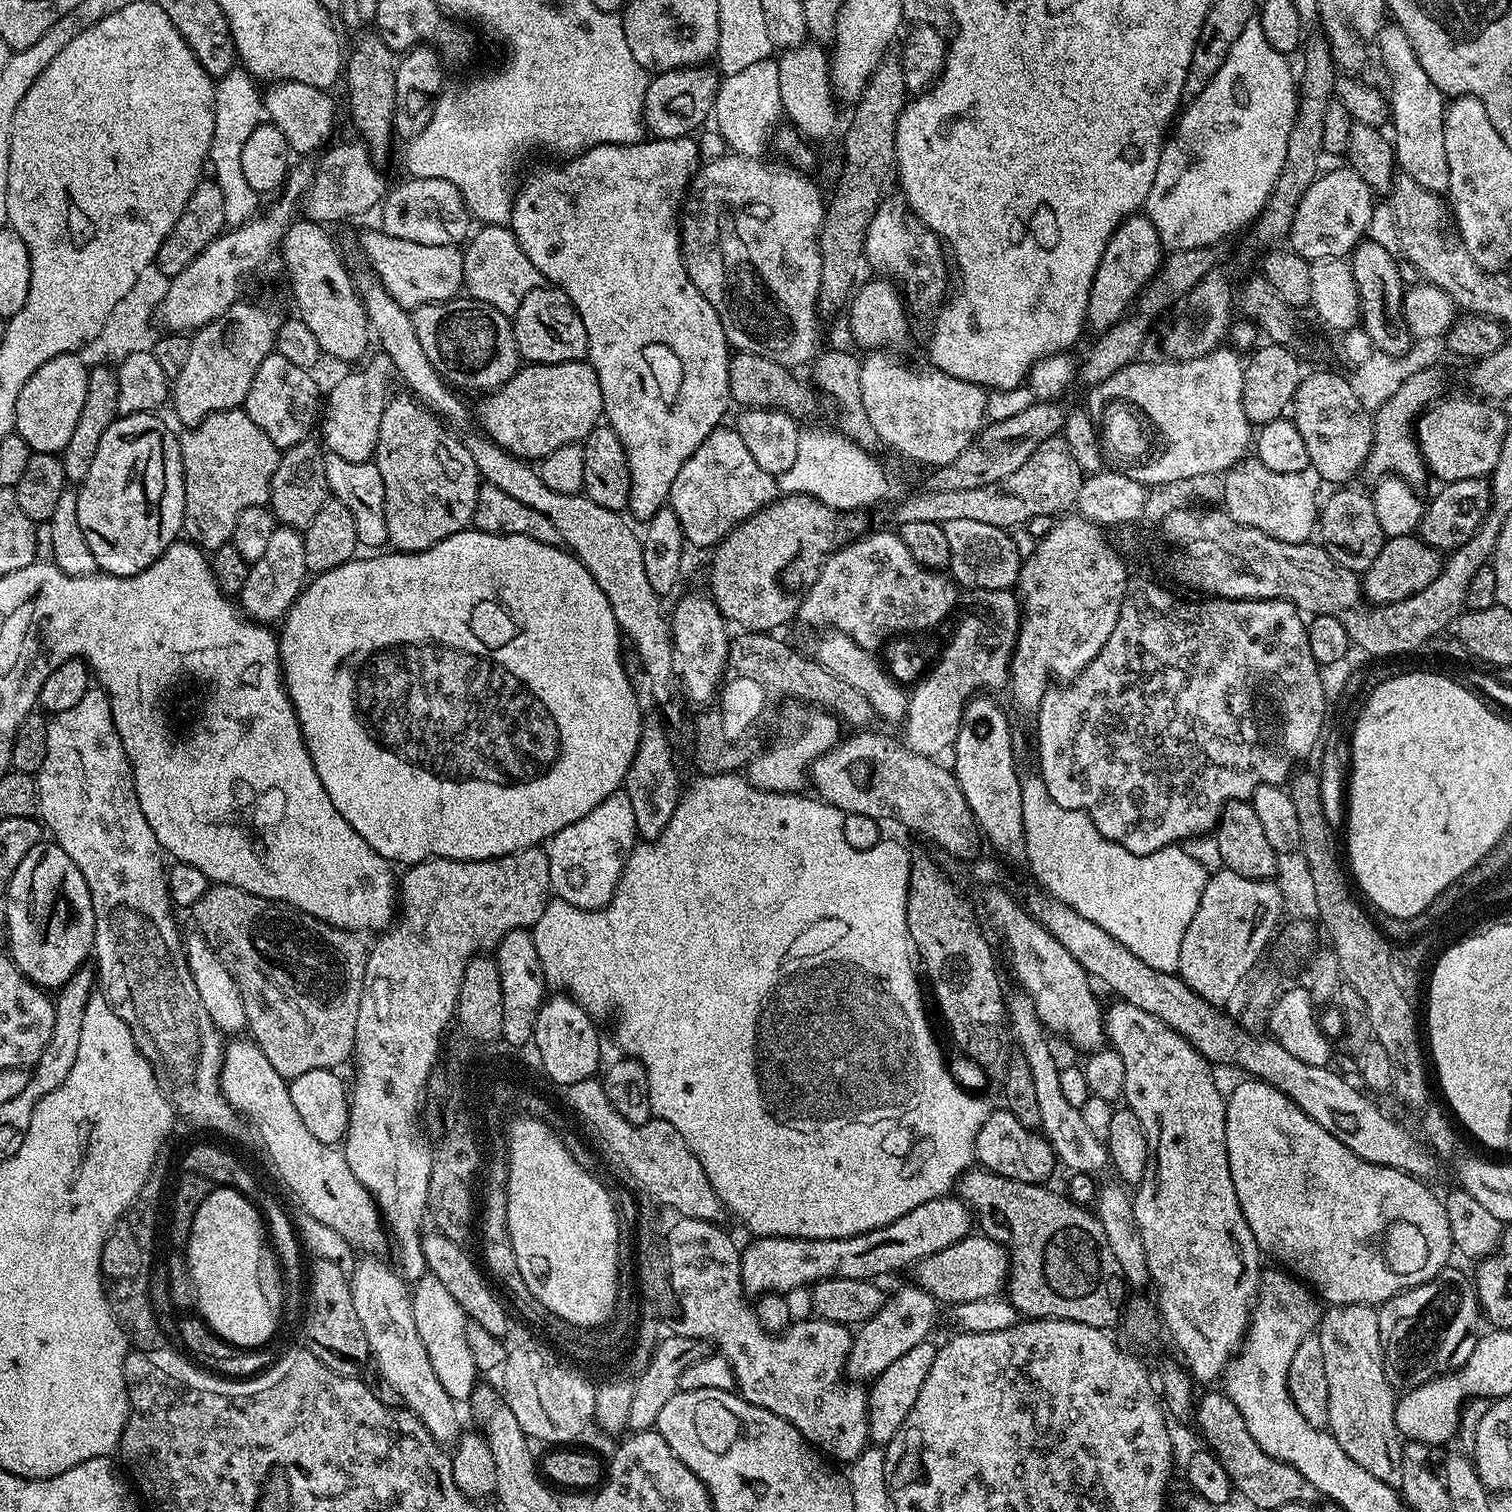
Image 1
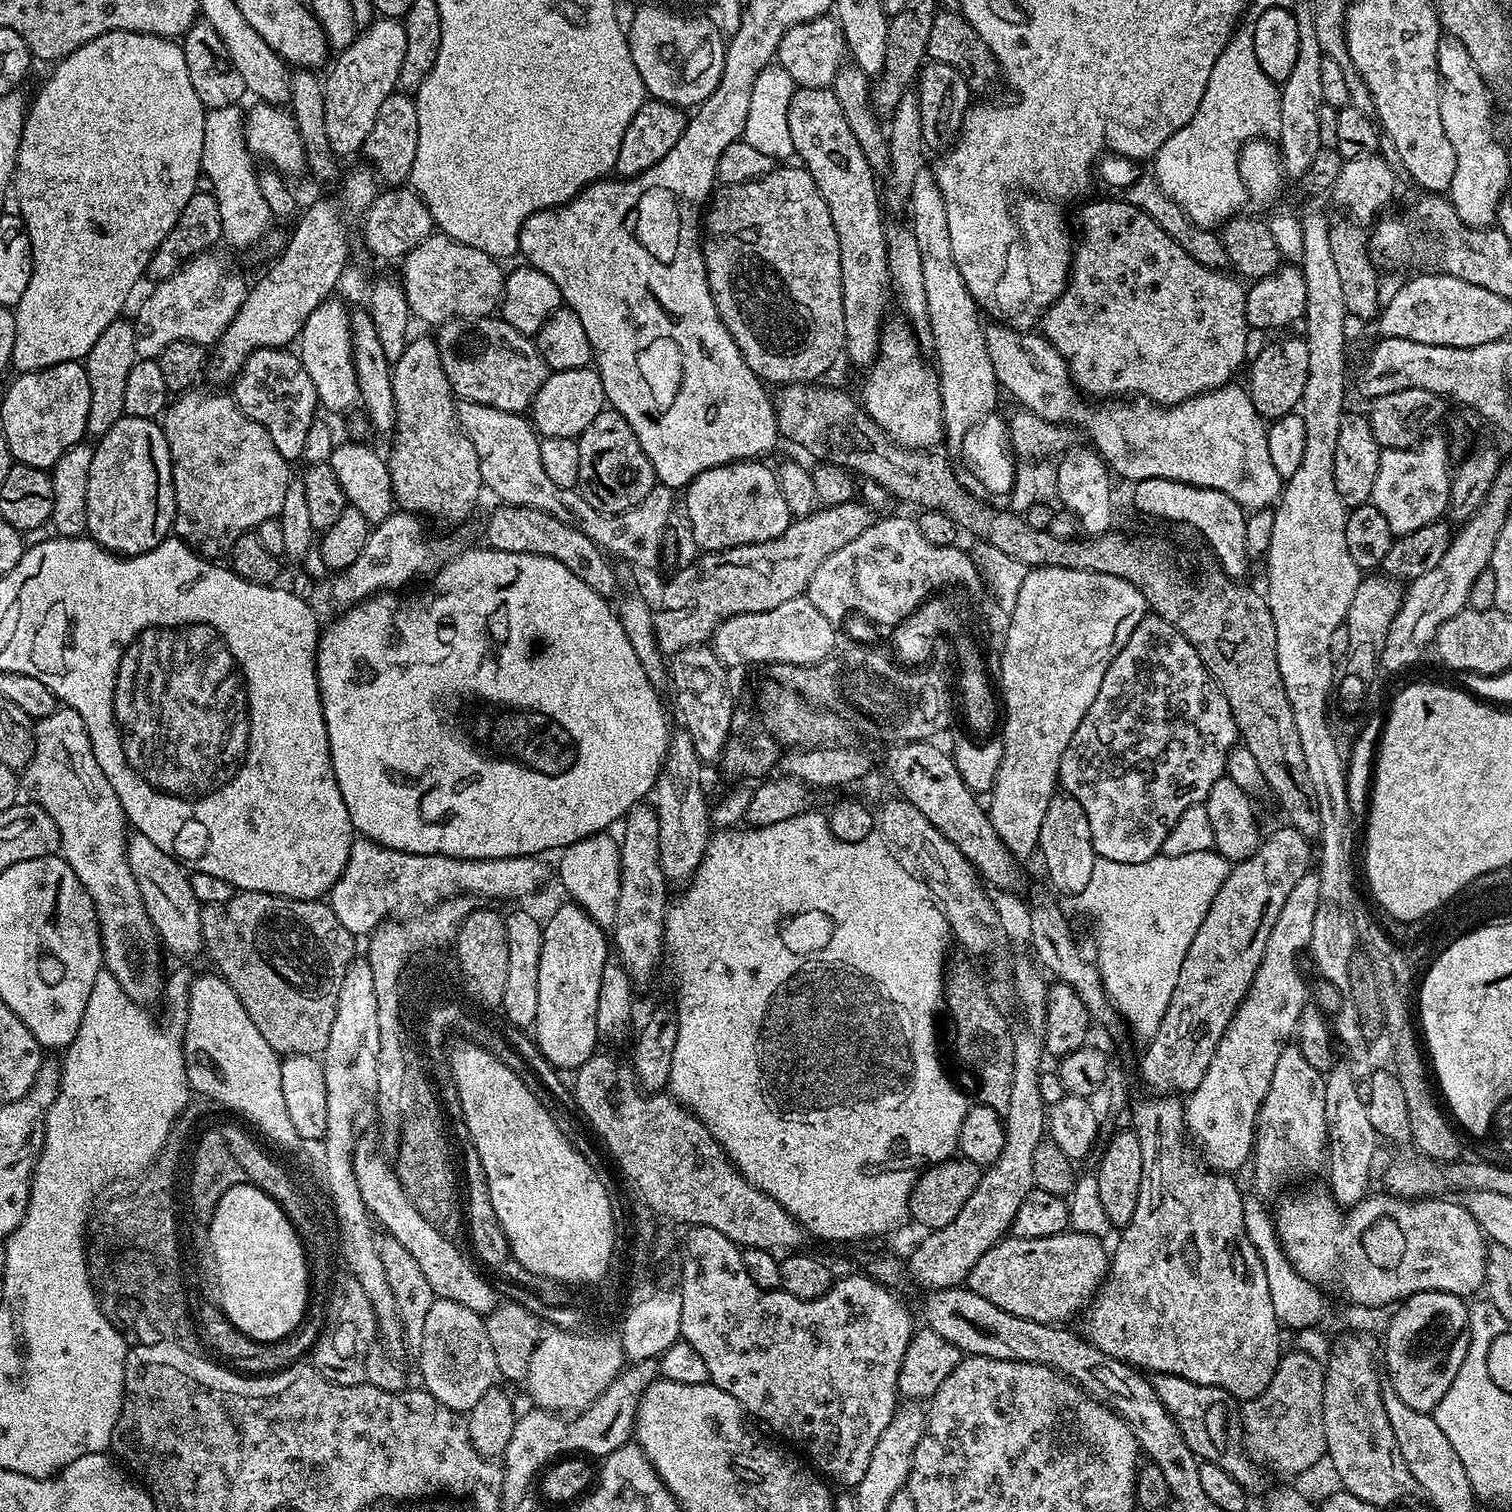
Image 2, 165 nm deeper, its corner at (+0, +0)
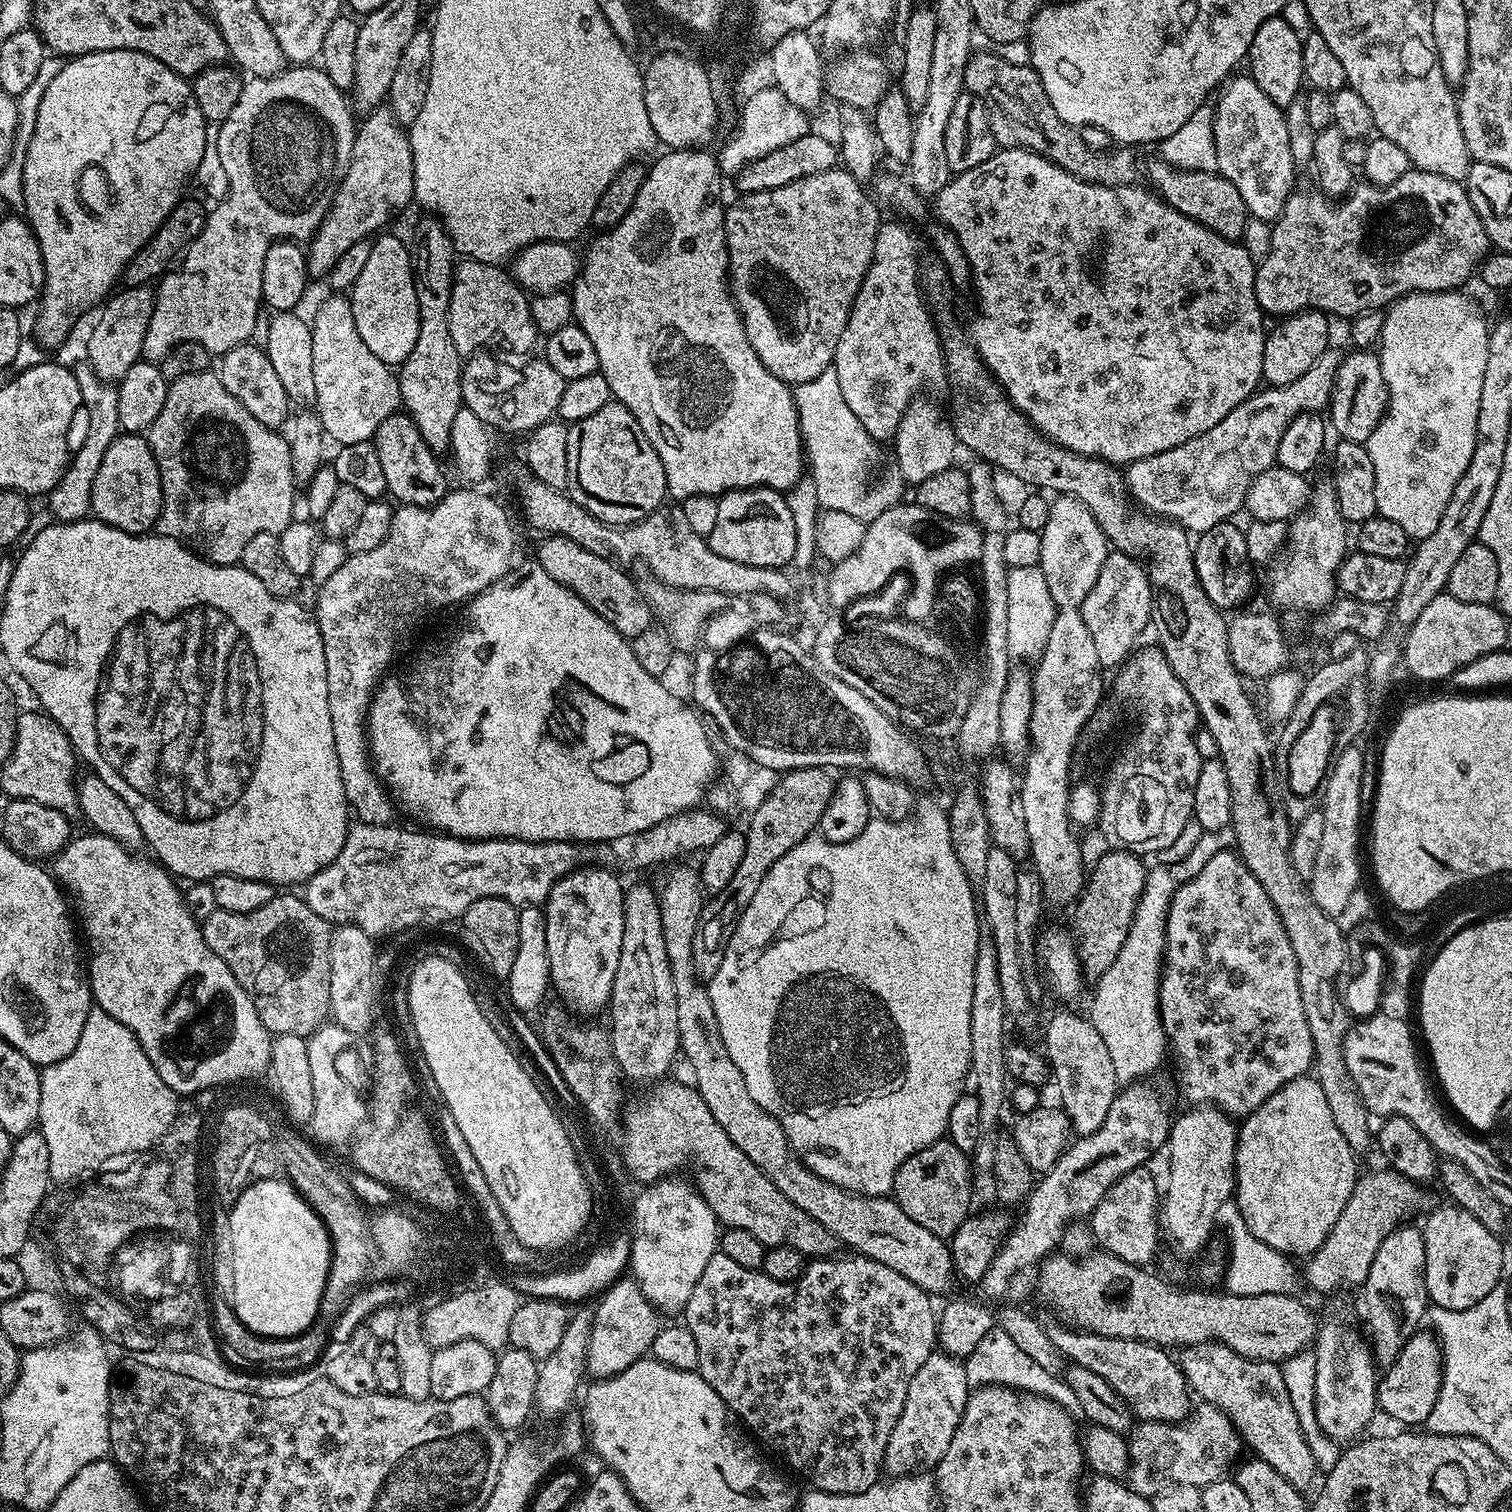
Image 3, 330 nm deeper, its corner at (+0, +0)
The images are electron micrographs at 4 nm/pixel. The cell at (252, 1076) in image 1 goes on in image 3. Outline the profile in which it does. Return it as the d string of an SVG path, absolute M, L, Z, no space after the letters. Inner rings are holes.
M88 830L88 833L86 833L85 836L79 836L79 834L73 835L71 839L69 839L66 847L63 848L57 856L55 856L50 864L50 871L52 875L56 877L61 889L63 889L63 891L67 893L67 895L74 901L74 908L78 913L78 916L78 911L80 911L80 916L84 919L84 932L88 935L88 952L86 948L86 971L88 973L88 984L92 988L92 999L95 1007L101 1008L101 1010L106 1014L110 1014L110 1018L114 1018L118 1022L122 1022L122 1026L126 1026L131 1032L133 1032L133 1034L136 1035L138 1042L142 1046L142 1050L146 1054L146 1058L150 1058L150 1062L154 1066L154 1070L158 1070L158 1078L162 1078L162 1082L166 1082L166 1086L170 1086L170 1090L174 1090L181 1097L188 1095L188 1097L191 1097L195 1093L206 1091L208 1089L219 1089L221 1086L227 1086L226 1084L236 1084L239 1080L252 1080L255 1076L260 1076L262 1074L265 1075L265 1073L268 1072L270 1050L272 1049L274 1037L271 1032L266 1030L266 1026L262 1026L262 1018L258 1018L258 1010L254 1010L254 1002L246 994L246 990L242 990L242 986L238 982L238 978L234 978L234 974L230 974L230 966L226 966L226 962L222 962L222 958L218 958L218 954L214 954L214 950L210 950L210 946L206 946L206 938L200 929L201 921L199 919L195 920L195 918L192 917L191 910L184 905L184 896L178 889L176 889L177 881L174 879L172 873L169 872L167 868L157 863L155 859L147 858L148 860L143 860L142 857L136 855L140 854L125 848L124 845L118 843L118 841L114 838L103 836L101 832L97 832L95 830Z

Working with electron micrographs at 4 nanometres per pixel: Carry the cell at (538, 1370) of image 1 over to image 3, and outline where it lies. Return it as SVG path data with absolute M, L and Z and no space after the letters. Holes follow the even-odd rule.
M621 1278L608 1288L599 1297L600 1305L595 1305L592 1313L592 1337L588 1343L588 1362L586 1365L589 1373L593 1372L593 1377L607 1378L616 1376L622 1370L626 1370L635 1360L643 1360L649 1355L654 1338L658 1335L662 1327L661 1313L656 1311L656 1307L649 1302L642 1294L639 1284L632 1278Z

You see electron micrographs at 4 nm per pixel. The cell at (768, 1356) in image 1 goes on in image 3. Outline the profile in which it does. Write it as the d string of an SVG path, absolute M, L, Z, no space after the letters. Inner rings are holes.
M718 1250L712 1255L710 1262L706 1262L706 1270L702 1270L702 1278L698 1278L698 1286L694 1286L690 1302L686 1302L682 1320L687 1324L690 1334L694 1334L698 1345L700 1377L720 1395L729 1413L749 1433L756 1432L755 1439L761 1445L769 1444L774 1451L781 1452L788 1459L789 1466L798 1475L805 1476L812 1483L809 1485L817 1492L862 1494L881 1479L886 1442L890 1442L890 1434L894 1434L894 1426L898 1426L898 1414L902 1414L902 1406L906 1406L906 1390L910 1390L910 1378L918 1374L918 1366L922 1366L922 1362L926 1362L926 1358L930 1358L937 1347L938 1312L935 1307L932 1309L933 1297L914 1286L910 1278L902 1278L898 1270L890 1270L890 1266L882 1266L869 1256L844 1255L848 1256L813 1259L805 1267L803 1275L796 1280L774 1281L764 1271L746 1270L746 1266L738 1266L738 1262L726 1258L726 1254Z

